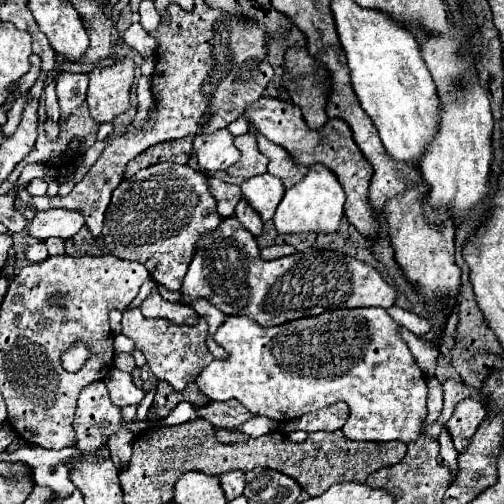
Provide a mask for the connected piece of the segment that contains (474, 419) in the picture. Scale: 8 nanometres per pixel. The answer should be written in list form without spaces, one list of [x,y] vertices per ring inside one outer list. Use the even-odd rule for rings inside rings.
[[[463,399],[461,403],[457,403],[457,407],[445,427],[459,453],[463,453],[467,449],[469,439],[475,435],[475,431],[483,423],[483,419],[485,419],[485,407],[477,399]]]

